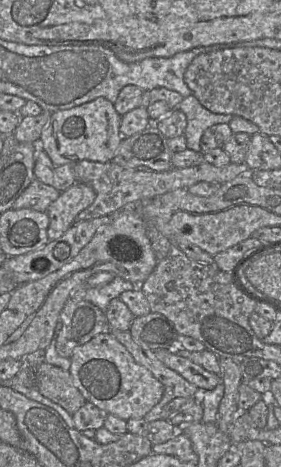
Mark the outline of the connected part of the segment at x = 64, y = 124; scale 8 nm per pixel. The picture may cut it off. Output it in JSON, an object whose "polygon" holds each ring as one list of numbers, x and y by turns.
{"polygon":[[104,97,50,115,43,128,39,148,46,152,55,165,75,165,89,160,95,162,111,161,124,138,120,132,122,116,112,102]]}

